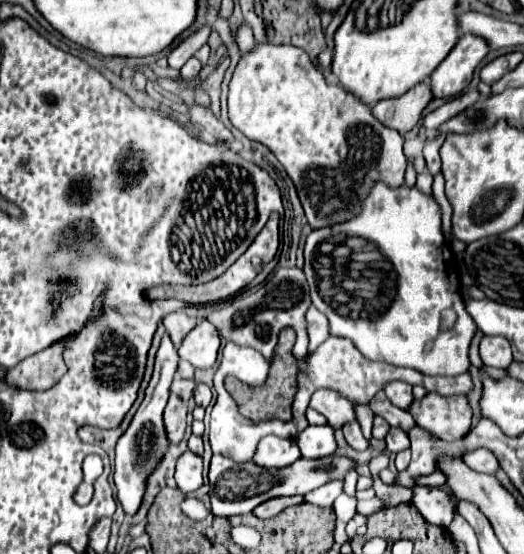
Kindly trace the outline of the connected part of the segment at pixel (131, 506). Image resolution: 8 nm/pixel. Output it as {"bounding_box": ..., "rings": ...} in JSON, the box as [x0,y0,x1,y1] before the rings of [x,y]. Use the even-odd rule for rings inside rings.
{"bounding_box":[115,335,179,517],"rings":[[[163,335],[161,347],[159,347],[157,359],[155,359],[155,371],[153,371],[151,383],[147,387],[145,399],[143,399],[141,407],[137,409],[129,429],[117,441],[115,487],[117,487],[117,499],[119,499],[127,517],[133,517],[139,511],[139,507],[143,503],[145,489],[147,489],[147,479],[159,467],[159,463],[163,461],[163,457],[169,449],[169,439],[167,439],[167,431],[165,431],[165,423],[163,423],[163,411],[165,411],[165,405],[169,399],[169,387],[175,377],[177,365],[179,365],[177,347],[173,345],[169,335]]]}

